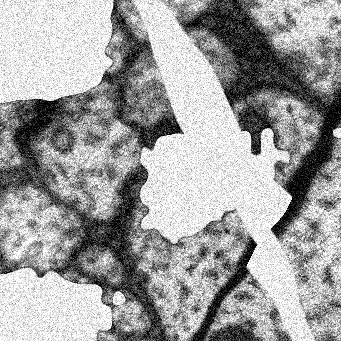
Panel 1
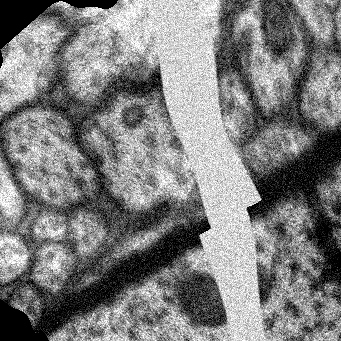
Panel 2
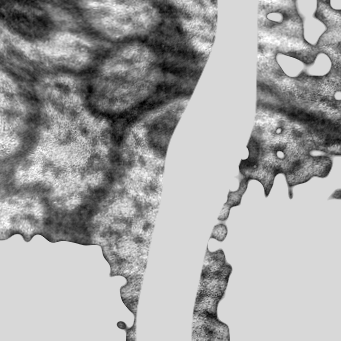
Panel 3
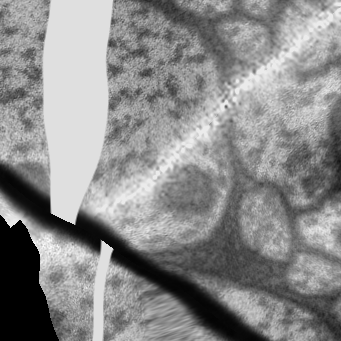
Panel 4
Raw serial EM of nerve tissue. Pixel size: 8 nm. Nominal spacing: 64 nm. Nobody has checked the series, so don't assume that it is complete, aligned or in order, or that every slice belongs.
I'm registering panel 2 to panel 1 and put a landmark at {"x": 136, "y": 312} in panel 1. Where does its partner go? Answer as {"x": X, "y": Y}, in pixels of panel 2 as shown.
{"x": 60, "y": 274}

